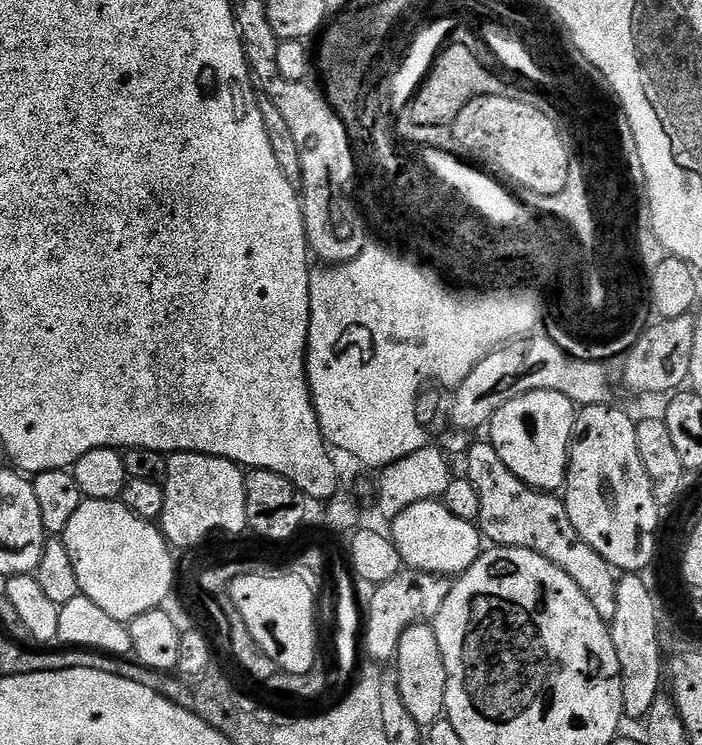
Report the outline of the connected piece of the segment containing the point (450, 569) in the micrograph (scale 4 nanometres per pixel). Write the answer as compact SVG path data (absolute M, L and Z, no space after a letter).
M439 500L418 502L402 510L390 524L390 535L405 565L414 572L429 572L435 576L461 576L480 557L482 537L473 521L454 518Z

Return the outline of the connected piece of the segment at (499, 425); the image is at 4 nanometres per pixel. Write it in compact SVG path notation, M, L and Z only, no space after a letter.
M550 390L522 394L492 415L490 442L498 450L498 458L522 482L539 492L559 493L568 482L568 448L572 445L577 411L577 405L566 394Z

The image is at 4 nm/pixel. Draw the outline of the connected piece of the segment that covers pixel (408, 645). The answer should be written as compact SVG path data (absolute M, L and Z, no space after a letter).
M431 623L411 624L402 634L396 647L394 679L401 692L402 702L414 721L421 726L430 726L444 716L446 702L446 662L442 662L442 650L438 650L438 638Z

